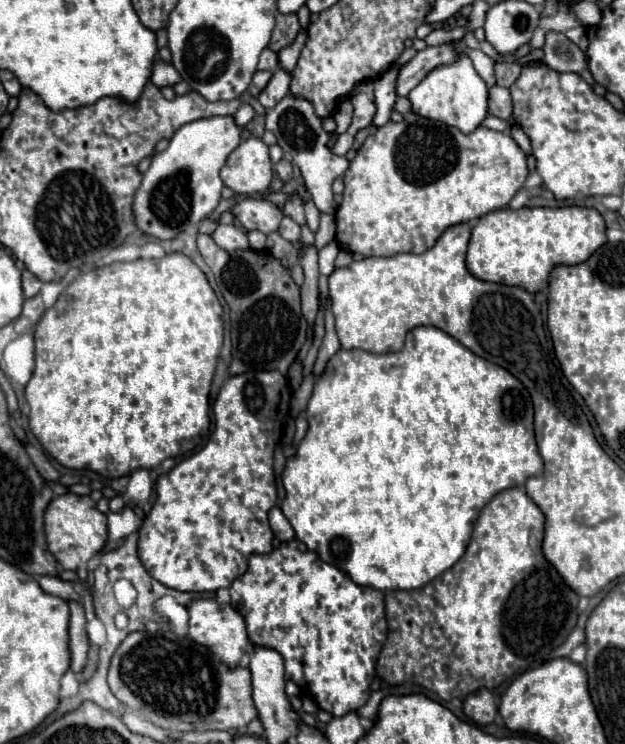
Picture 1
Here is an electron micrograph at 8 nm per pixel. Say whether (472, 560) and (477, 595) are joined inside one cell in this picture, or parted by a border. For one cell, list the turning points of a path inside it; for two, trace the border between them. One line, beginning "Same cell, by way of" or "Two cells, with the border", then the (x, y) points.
Same cell, by way of (468, 585)

